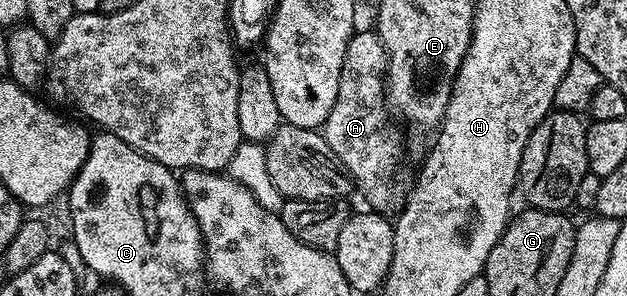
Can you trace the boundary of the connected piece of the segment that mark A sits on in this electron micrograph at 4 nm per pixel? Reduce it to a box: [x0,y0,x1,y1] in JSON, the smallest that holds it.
[321,31,408,215]

